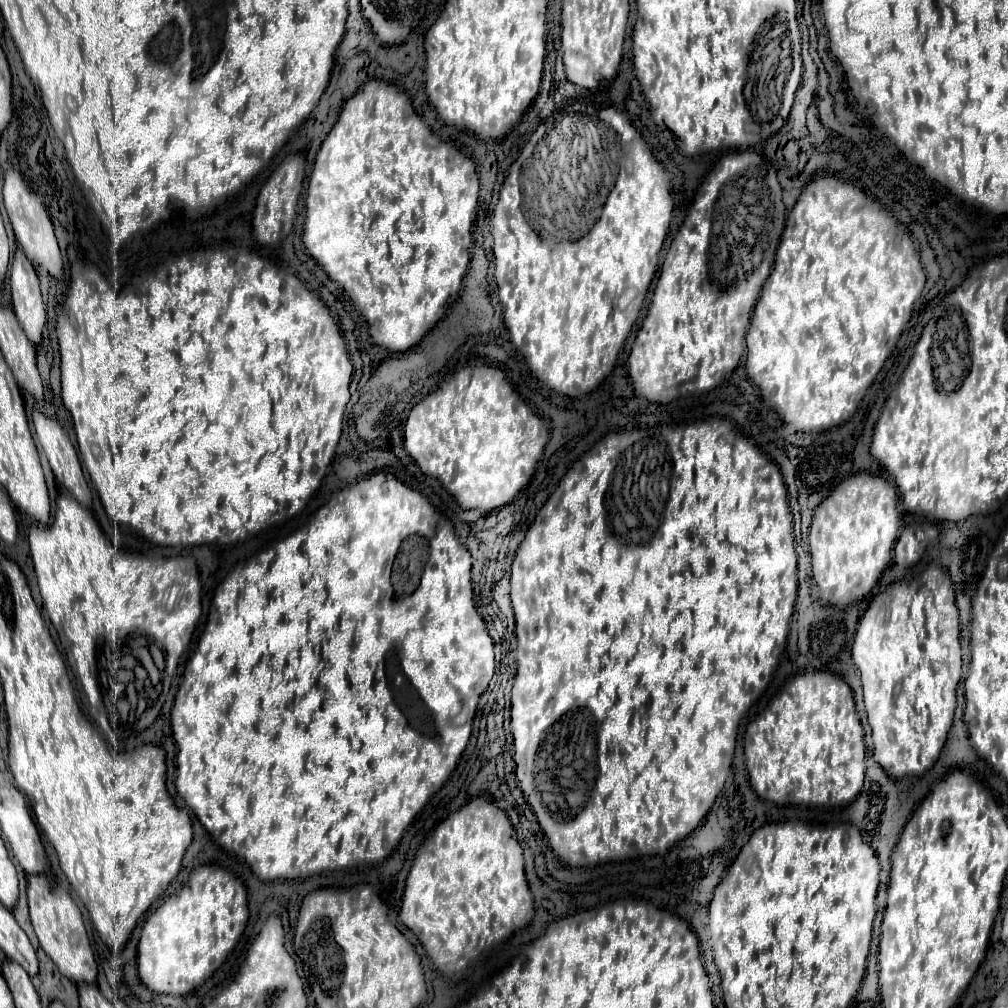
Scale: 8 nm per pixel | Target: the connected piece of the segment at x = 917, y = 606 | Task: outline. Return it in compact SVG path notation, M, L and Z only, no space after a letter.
M929 564L919 576L919 588L917 596L907 596L907 580L899 580L875 594L857 622L853 638L853 662L861 672L867 720L873 730L875 760L893 778L911 774L923 776L937 760L953 724L955 688L961 676L959 610L955 606L953 580L947 572L941 576L937 564Z

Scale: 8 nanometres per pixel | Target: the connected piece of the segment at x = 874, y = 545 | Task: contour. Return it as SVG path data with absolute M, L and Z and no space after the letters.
M857 472L843 478L815 508L809 528L809 552L813 580L819 586L823 604L845 608L873 590L881 572L893 560L891 550L901 532L897 502L897 488L881 474Z

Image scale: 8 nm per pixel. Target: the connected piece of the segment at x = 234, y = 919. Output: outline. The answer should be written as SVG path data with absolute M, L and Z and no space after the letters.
M205 864L191 872L189 882L145 920L137 946L137 968L145 986L161 994L189 994L205 982L235 948L247 924L247 890L243 882L215 866Z

